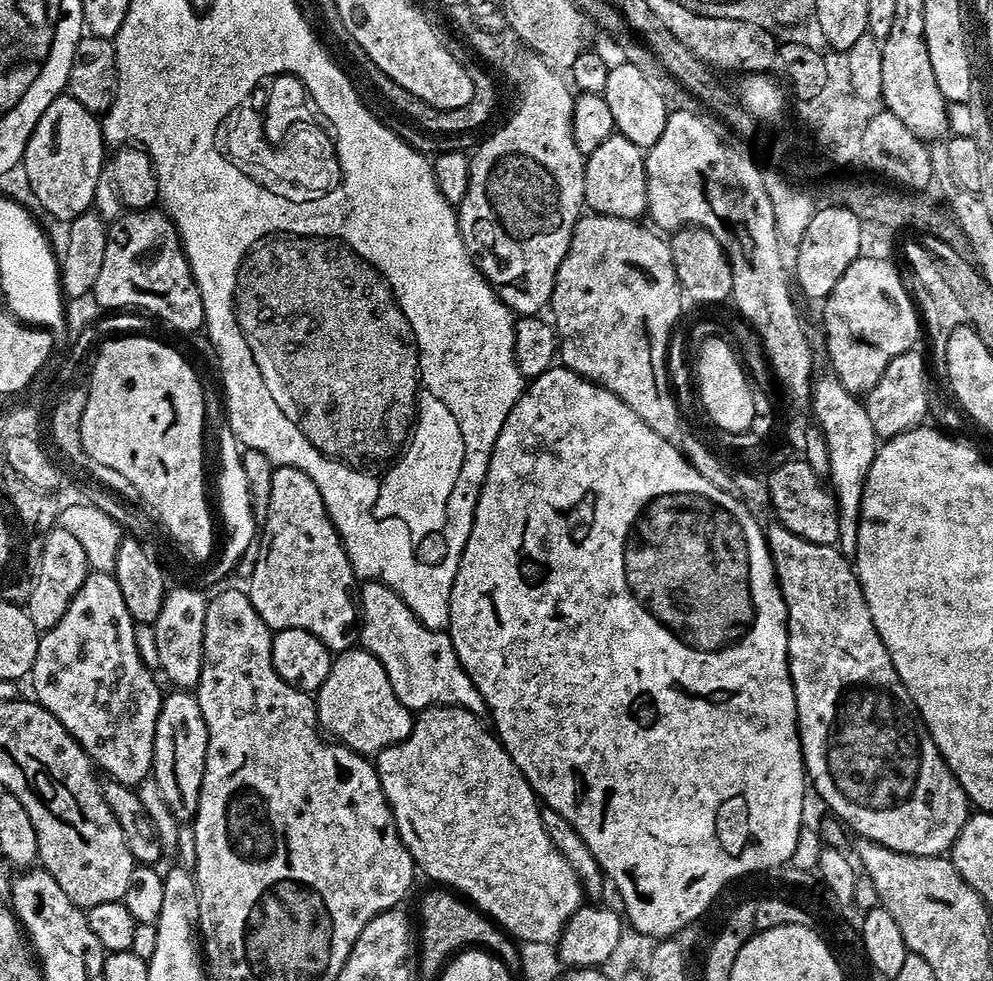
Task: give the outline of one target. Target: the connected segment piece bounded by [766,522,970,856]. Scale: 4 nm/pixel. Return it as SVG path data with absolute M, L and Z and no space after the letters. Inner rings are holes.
M779 522L767 525L768 549L772 552L772 561L776 567L776 578L780 581L780 593L788 604L788 665L792 671L792 684L796 687L796 707L800 722L800 739L806 742L804 766L809 781L816 783L816 792L822 798L825 809L832 804L882 804L882 826L884 826L884 841L881 843L890 850L910 854L911 856L944 856L951 853L956 840L970 819L970 801L964 788L956 781L956 775L944 761L943 754L938 750L934 738L929 734L928 727L920 719L916 704L908 689L900 682L896 668L888 668L890 654L874 626L874 618L870 614L870 606L866 602L863 583L857 569L843 556L839 547L831 544L815 544L795 536L791 530Z

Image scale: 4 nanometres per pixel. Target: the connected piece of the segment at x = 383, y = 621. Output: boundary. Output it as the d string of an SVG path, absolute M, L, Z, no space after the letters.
M379 582L363 585L358 596L362 609L362 628L372 632L364 640L363 647L377 656L394 686L394 694L413 714L427 712L429 708L464 708L477 714L485 711L486 705L482 694L476 689L476 683L456 653L456 647L447 631L430 630L408 608L408 603L392 588Z

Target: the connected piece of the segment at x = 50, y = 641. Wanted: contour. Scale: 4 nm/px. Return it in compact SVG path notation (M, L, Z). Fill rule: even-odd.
M92 572L86 578L82 590L78 590L74 602L70 602L66 618L41 635L38 658L30 677L30 683L36 687L35 699L39 704L60 719L68 733L87 750L103 771L105 768L112 775L109 777L115 783L129 786L140 786L136 784L153 775L154 742L158 718L164 705L162 691L140 657L136 631L136 619L126 606L122 586L115 575Z

